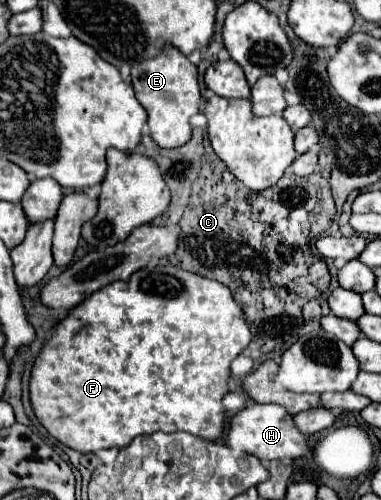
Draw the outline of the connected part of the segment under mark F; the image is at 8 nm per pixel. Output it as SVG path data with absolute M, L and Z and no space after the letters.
M153 262L147 268L141 268L133 272L133 276L125 282L109 284L109 288L101 288L101 292L95 292L93 296L85 298L81 304L77 304L61 322L57 322L51 338L43 344L29 378L29 400L33 406L33 412L37 420L47 428L47 432L57 438L61 444L77 450L77 452L97 452L101 448L125 448L135 436L141 434L153 434L153 432L175 432L183 430L193 436L215 440L221 436L223 430L223 406L221 398L229 392L227 378L231 376L231 362L243 352L243 348L249 344L251 332L249 326L243 320L243 312L237 306L237 302L231 296L231 290L225 288L225 284L209 278L201 278L193 272L185 272L181 268L175 268L167 262Z

